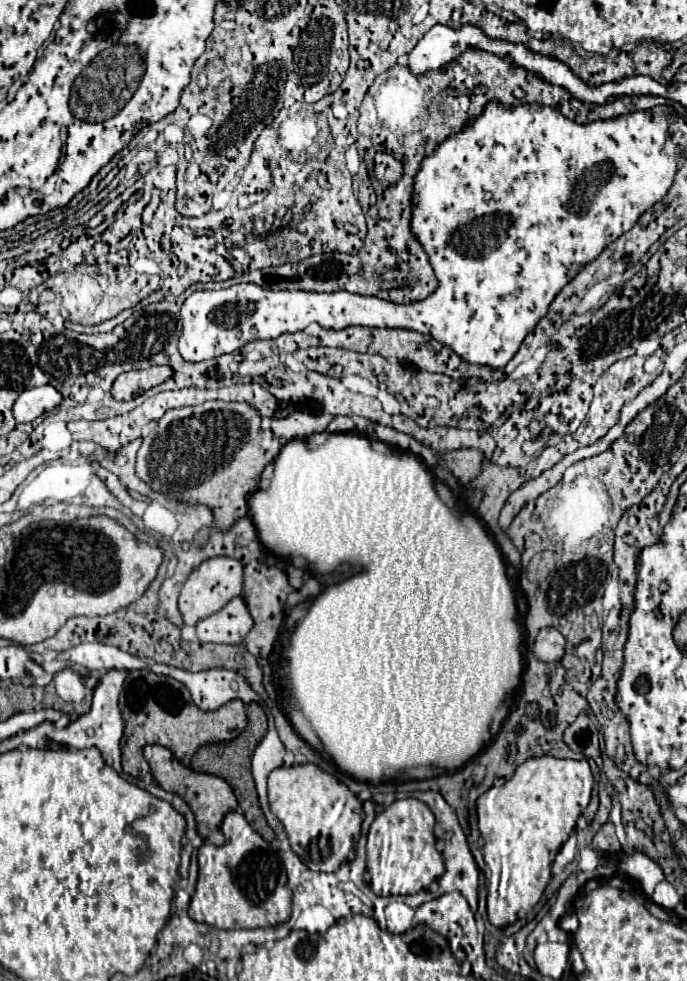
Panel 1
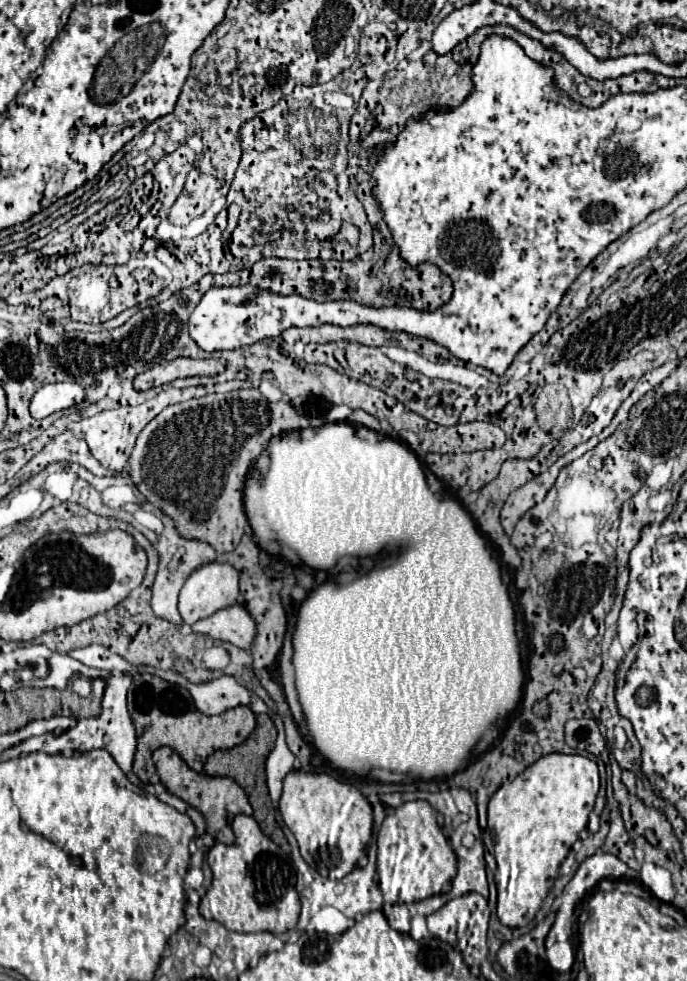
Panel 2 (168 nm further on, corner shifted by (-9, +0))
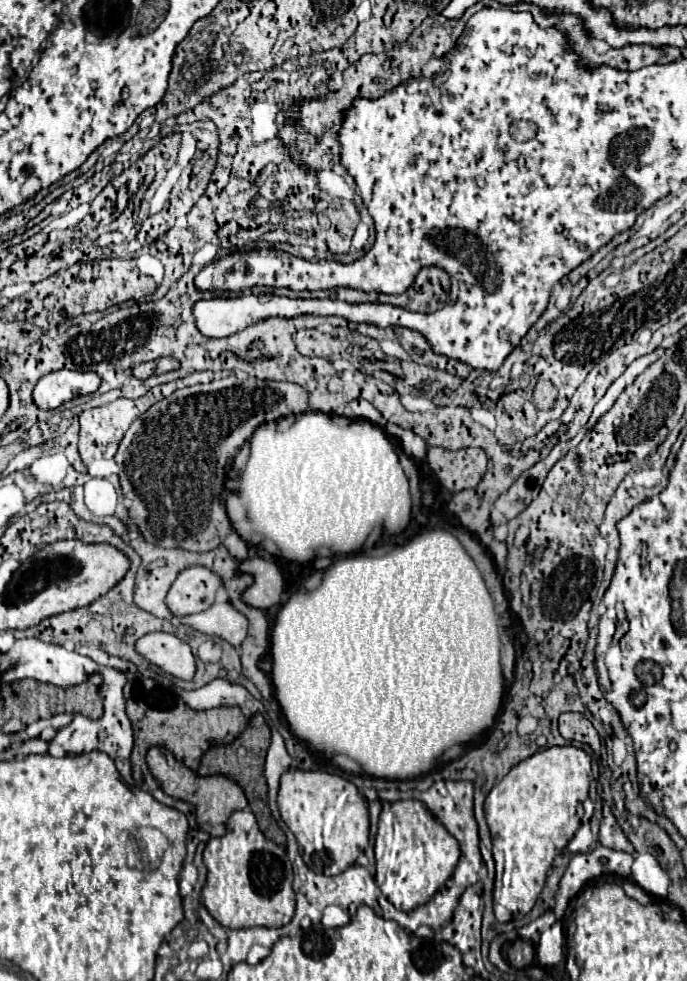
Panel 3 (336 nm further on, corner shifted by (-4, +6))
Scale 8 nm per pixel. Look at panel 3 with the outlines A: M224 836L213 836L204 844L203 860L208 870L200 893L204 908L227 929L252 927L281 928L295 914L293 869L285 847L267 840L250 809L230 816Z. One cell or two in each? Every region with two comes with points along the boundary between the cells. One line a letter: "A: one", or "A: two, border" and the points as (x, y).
A: one

